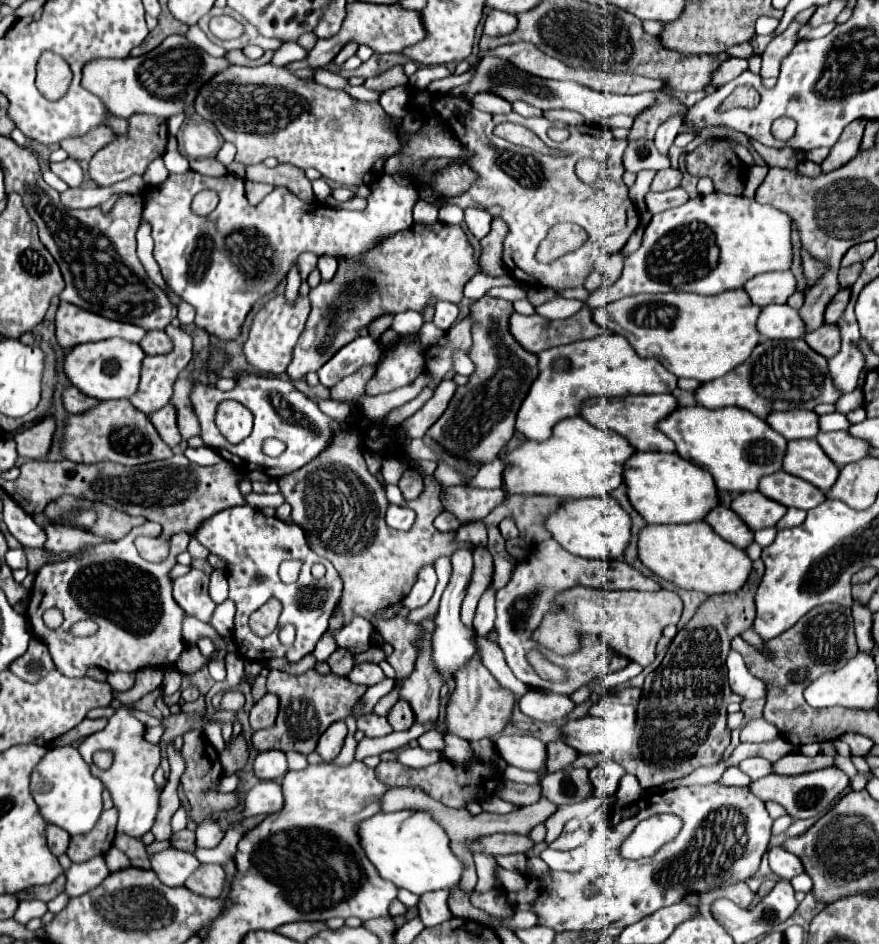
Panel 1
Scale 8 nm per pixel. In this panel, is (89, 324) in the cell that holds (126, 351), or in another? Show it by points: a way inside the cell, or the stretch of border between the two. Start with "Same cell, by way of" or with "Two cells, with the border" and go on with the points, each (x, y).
Two cells, with the border (66, 350), (81, 343), (112, 338), (121, 338), (125, 339), (125, 341), (139, 344)

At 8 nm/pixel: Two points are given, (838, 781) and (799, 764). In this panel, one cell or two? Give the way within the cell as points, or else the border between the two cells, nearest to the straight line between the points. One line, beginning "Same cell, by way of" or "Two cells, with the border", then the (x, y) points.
Two cells, with the border (774, 774), (784, 776), (811, 774), (813, 771), (827, 770), (828, 768), (837, 766)

